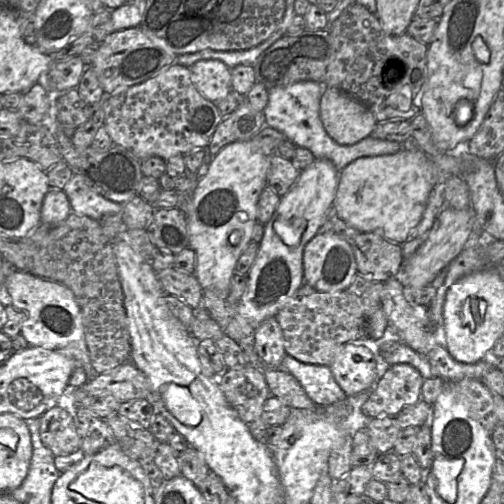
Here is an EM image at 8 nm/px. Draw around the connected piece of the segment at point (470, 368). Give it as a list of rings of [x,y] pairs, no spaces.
[[[438,344],[430,351],[428,359],[433,377],[453,382],[465,378],[481,379],[489,369],[498,368],[497,364],[490,364],[486,360],[473,364],[459,362],[450,355],[446,347]]]

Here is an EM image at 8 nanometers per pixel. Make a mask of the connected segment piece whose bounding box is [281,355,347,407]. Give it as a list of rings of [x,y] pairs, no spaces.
[[[287,355],[281,368],[300,383],[315,405],[335,407],[347,398],[329,366],[302,363]]]

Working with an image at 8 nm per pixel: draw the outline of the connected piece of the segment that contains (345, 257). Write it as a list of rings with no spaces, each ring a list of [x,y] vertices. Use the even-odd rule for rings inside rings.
[[[320,231],[305,246],[303,252],[305,283],[320,292],[346,290],[357,274],[357,263],[351,245],[343,238]]]

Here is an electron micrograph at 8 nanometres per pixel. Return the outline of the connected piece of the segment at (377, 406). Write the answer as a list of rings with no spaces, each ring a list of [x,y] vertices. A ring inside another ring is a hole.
[[[409,364],[390,366],[370,390],[369,398],[362,406],[363,414],[370,418],[398,415],[407,406],[415,405],[422,400],[424,380],[420,372]]]

